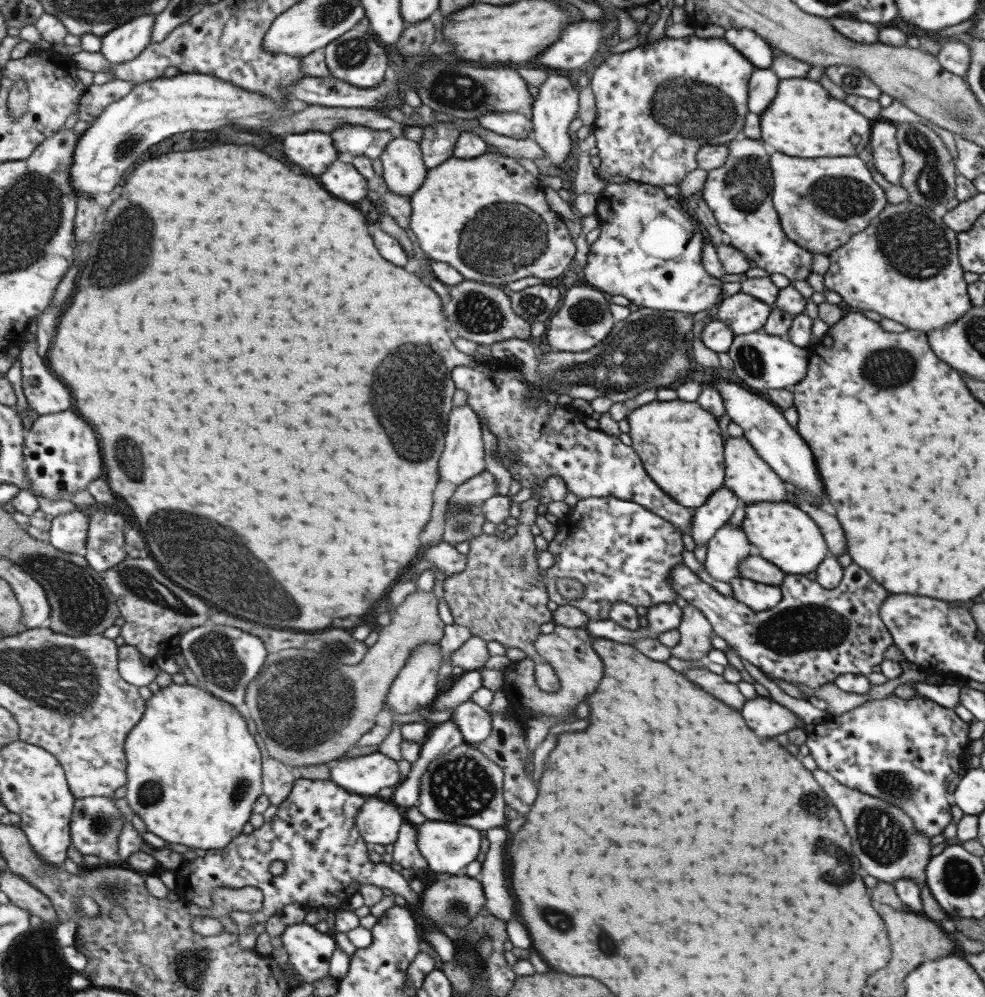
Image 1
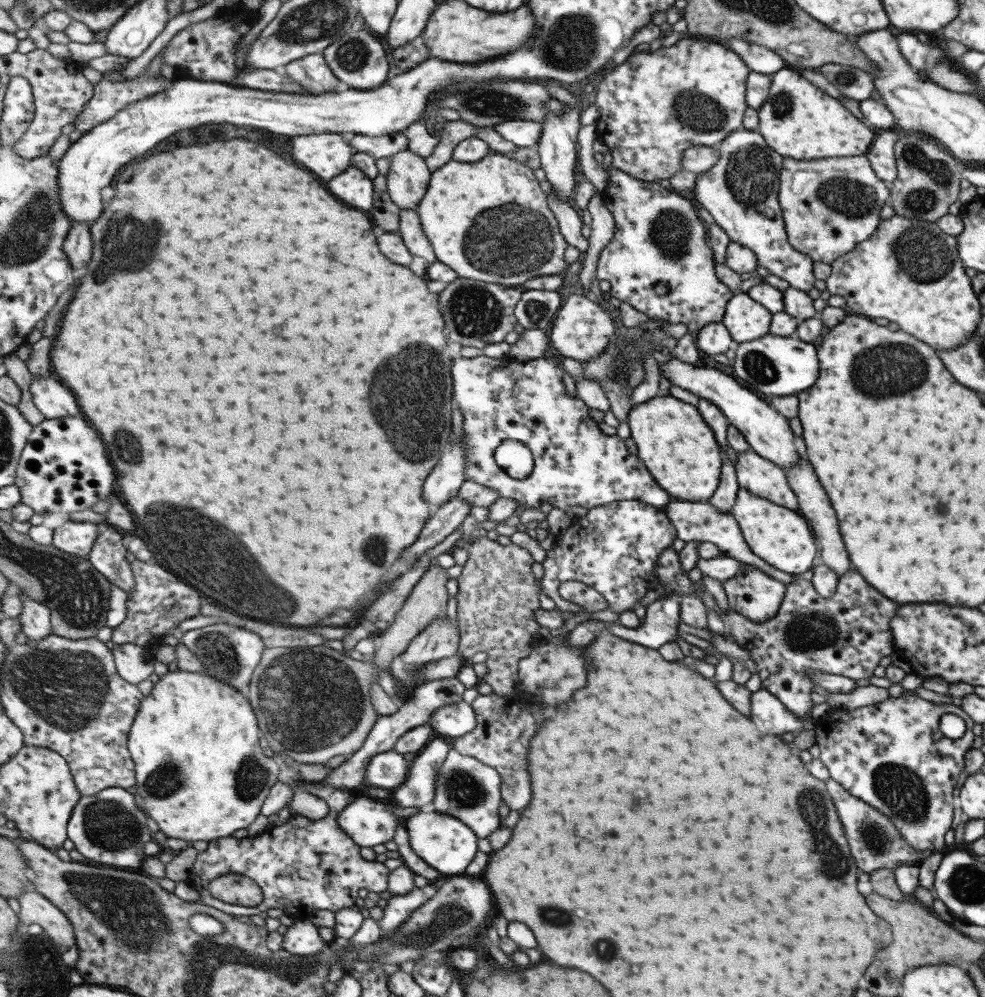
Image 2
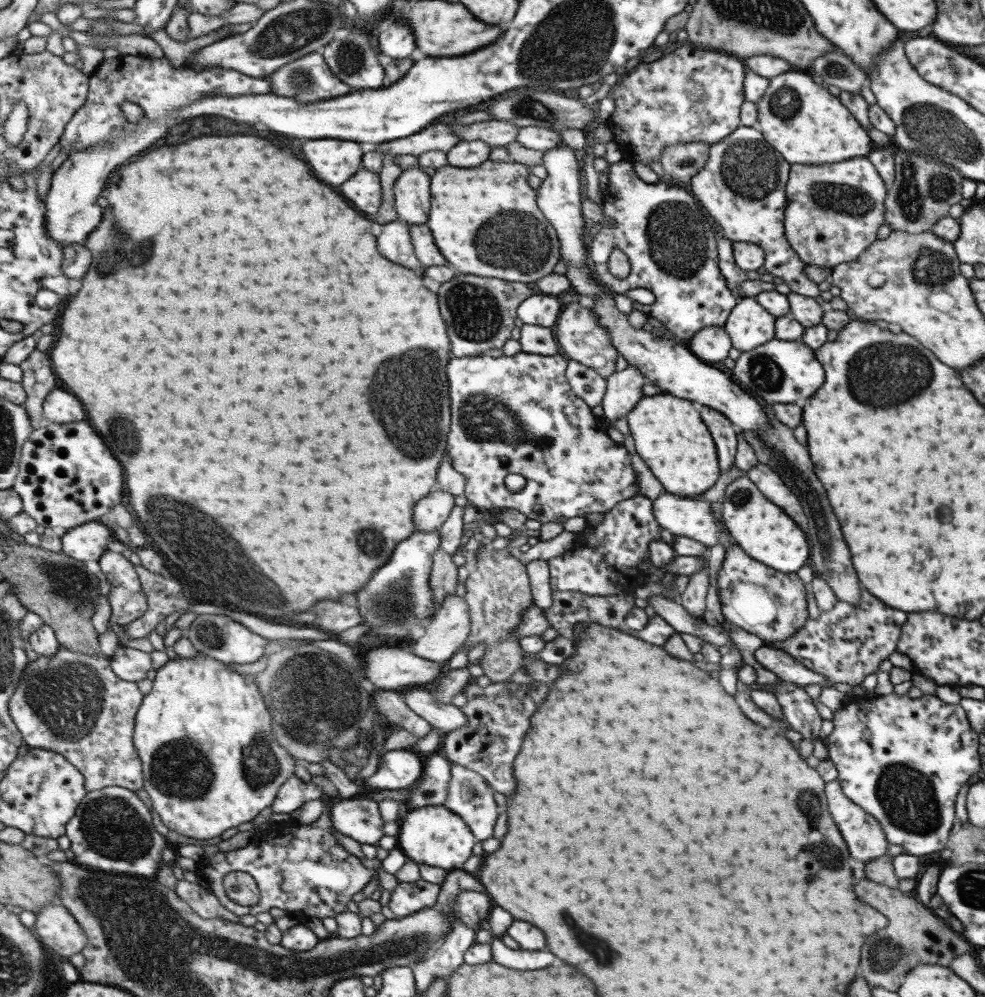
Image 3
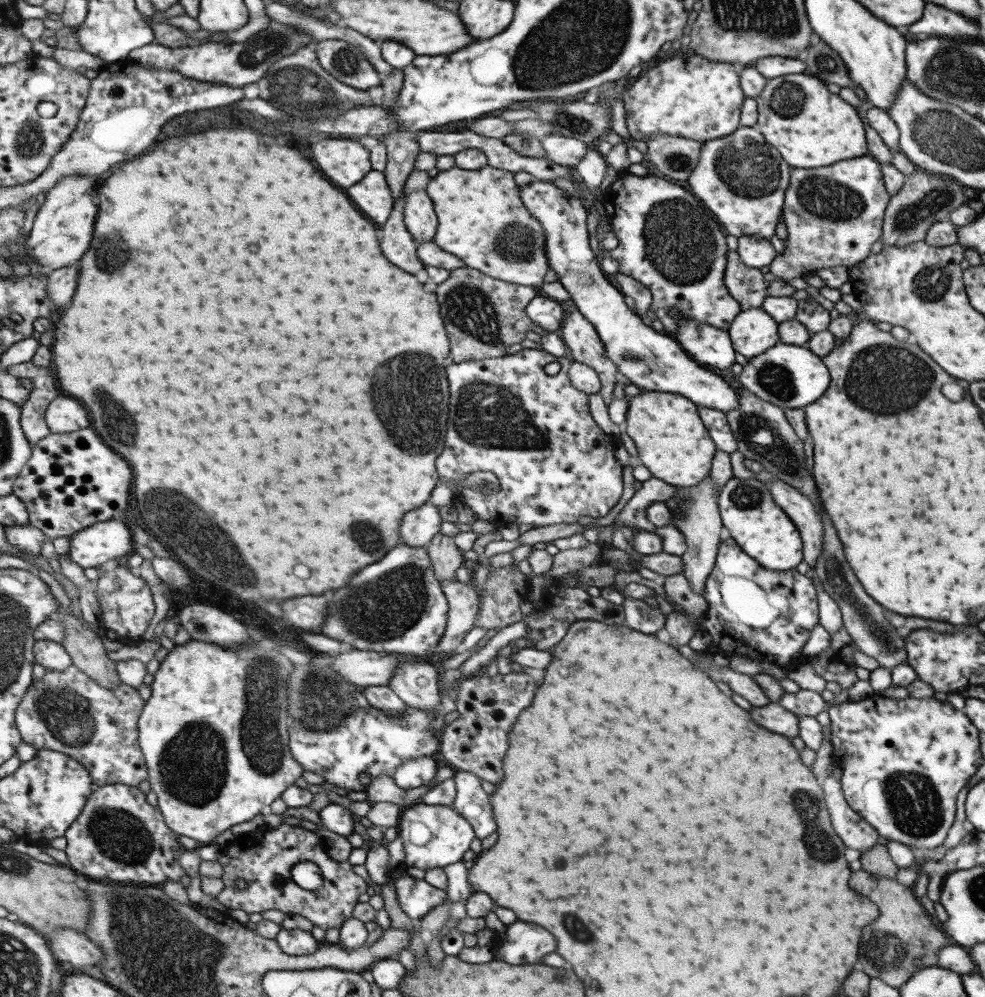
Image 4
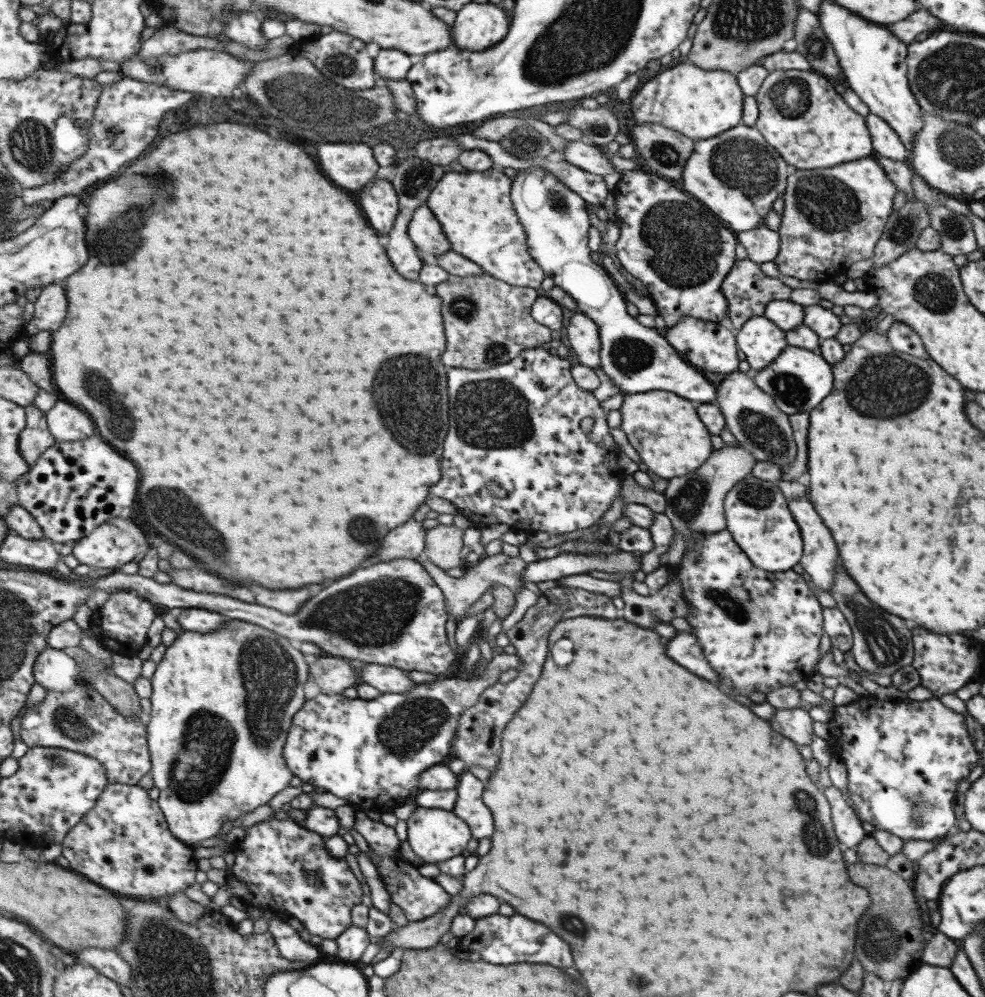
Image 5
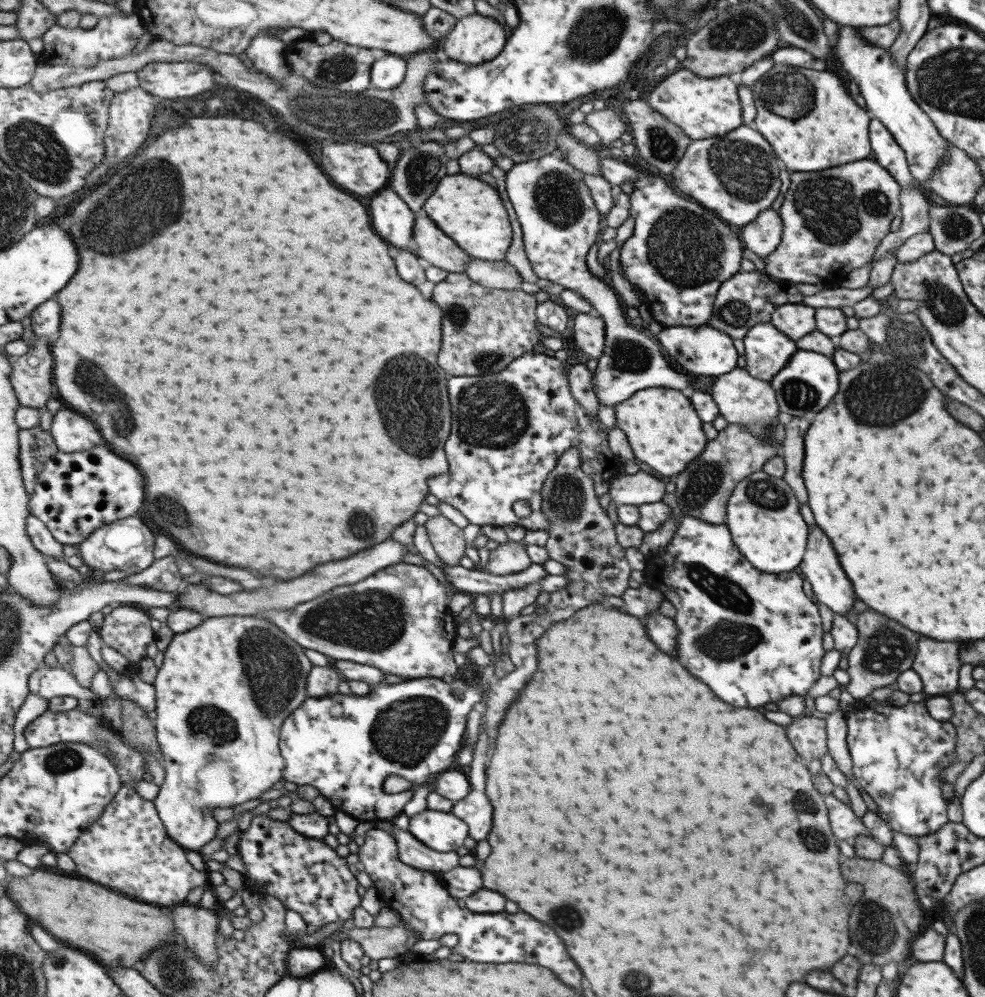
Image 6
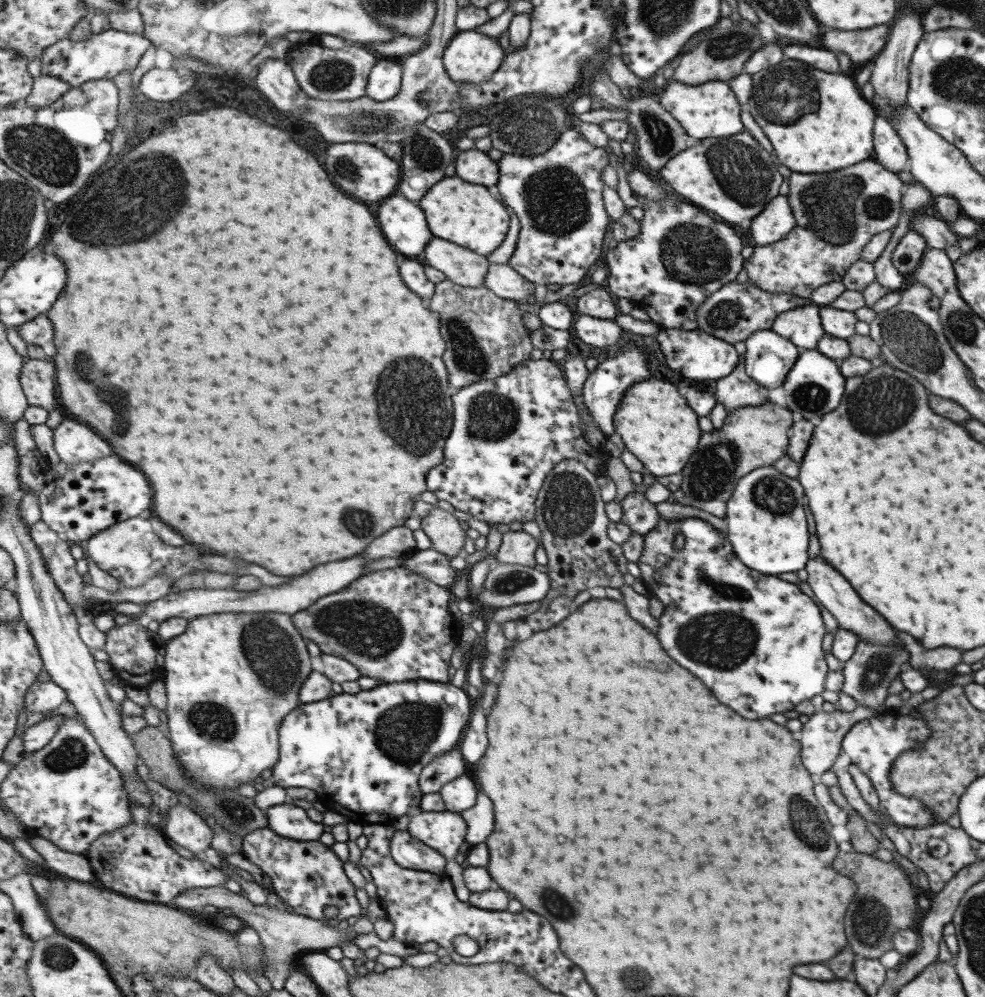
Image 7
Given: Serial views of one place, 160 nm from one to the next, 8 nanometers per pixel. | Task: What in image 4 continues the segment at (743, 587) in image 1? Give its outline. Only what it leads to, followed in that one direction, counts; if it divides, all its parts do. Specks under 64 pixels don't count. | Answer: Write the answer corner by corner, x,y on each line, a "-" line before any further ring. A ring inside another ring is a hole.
729,537
718,542
711,572
707,575
703,586
701,595
706,602
706,611
702,615
701,628
705,629
705,636
709,636
712,651
728,659
740,656
769,662
784,671
801,661
799,654
801,648
809,638
813,626
818,623
818,602
811,578
806,578
795,569
767,570
745,552
741,552
737,543

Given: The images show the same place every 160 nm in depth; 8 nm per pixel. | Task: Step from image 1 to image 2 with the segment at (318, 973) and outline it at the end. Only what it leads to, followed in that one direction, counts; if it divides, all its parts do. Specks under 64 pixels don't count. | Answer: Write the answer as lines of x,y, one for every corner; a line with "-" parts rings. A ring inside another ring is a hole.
297,919
284,935
284,948
297,956
314,957
323,952
331,942
325,942
310,920

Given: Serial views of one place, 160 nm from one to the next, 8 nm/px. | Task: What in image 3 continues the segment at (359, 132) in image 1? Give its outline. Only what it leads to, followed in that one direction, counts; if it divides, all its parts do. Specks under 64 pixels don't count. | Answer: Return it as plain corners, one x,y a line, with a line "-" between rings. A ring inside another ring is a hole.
433,123
416,135
377,145
377,149
385,155
393,153
400,156
404,154
420,156
420,154
430,150
451,152
453,147
461,141
462,138
453,128
445,125
445,123

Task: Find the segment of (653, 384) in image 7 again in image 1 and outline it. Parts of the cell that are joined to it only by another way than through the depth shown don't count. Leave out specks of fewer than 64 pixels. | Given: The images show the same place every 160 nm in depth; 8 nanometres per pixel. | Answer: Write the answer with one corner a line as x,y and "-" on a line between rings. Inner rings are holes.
669,400
669,402
652,401
639,408
635,408
625,418
629,425
628,435
631,440
632,450
641,458
643,470
647,476
668,494
677,504
685,508
694,509
701,506
708,496
721,488
723,482
724,456
719,436
719,426
713,415
699,408
699,404
684,402
681,400

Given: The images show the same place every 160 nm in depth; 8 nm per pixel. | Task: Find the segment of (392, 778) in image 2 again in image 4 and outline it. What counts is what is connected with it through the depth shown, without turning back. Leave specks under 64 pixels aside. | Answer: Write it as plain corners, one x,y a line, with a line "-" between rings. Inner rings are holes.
418,756
402,764
393,779
395,784
404,790
436,785
438,773
437,762
429,756

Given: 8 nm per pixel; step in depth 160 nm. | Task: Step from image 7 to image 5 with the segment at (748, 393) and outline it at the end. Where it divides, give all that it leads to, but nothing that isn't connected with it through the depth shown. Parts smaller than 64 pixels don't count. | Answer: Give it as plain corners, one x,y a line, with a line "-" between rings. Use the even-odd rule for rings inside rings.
738,370
730,372
719,382
715,391
715,404
725,420
727,430
733,434
736,443
753,455
756,461
769,461
783,469
795,458
796,446
788,415
780,412
773,400
757,388
752,373

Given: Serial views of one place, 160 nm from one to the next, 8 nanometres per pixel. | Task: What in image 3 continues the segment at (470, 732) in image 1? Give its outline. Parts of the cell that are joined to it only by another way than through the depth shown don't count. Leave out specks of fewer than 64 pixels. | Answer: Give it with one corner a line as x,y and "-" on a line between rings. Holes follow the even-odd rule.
412,687
404,692
403,697
419,716
428,720
444,734
460,729
468,721
461,707
455,706
453,703
442,703
431,692
430,687

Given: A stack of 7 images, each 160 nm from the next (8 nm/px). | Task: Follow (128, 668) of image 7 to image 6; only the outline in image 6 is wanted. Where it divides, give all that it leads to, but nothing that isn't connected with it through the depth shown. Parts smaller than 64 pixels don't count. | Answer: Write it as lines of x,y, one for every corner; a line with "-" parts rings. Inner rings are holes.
122,604
115,605
106,615
99,636
103,645
115,647
131,665
139,666
148,658
147,648
155,641
156,632
151,628
151,616
147,610

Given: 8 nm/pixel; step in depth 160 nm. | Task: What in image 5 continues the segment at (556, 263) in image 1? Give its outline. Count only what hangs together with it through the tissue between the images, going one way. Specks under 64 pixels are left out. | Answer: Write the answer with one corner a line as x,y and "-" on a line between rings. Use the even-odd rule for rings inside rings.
494,168
495,170
489,170
489,172
469,172
469,174
449,172
445,174
441,178
441,184
437,184
437,188
432,190
433,196
429,198
427,204
436,213
437,220
443,224
448,239
453,242
453,251
470,258
473,262
480,264
491,276
504,280
510,285
541,290
541,284
545,284
545,273
528,252
524,227
520,224
516,209
511,204
512,197
509,198
509,194
512,194
513,176
497,172
501,169

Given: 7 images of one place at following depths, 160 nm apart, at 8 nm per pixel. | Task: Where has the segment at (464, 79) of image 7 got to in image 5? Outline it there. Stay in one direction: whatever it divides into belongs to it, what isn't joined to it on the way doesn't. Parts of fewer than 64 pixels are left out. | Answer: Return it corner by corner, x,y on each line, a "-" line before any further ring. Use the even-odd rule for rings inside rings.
471,1
456,13
452,26
454,45
463,50
487,51
508,36
509,19
503,7

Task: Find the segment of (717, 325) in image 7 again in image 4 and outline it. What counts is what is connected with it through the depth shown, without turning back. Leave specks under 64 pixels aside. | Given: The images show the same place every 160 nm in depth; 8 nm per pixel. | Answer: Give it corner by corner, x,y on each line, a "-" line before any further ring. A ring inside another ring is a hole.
728,251
726,254
726,267
722,279
728,293
739,303
740,310
760,308
762,300
768,296
766,288
769,282
763,279
759,269
745,266
736,251

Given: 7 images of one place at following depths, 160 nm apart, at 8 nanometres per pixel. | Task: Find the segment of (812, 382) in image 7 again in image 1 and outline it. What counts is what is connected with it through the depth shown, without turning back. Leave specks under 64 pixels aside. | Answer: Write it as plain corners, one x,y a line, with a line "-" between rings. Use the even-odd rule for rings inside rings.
761,328
749,334
737,335
727,350
737,378
750,390
790,389
805,376
808,367
808,350
794,345
787,337
770,335

